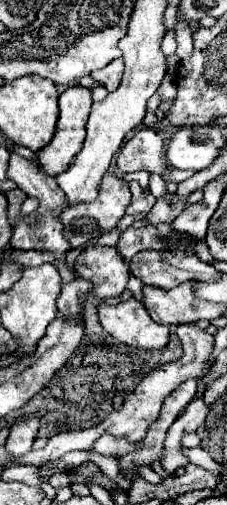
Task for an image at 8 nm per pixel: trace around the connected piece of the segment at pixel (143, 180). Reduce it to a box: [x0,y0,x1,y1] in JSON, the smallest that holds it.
[122,171,150,190]

